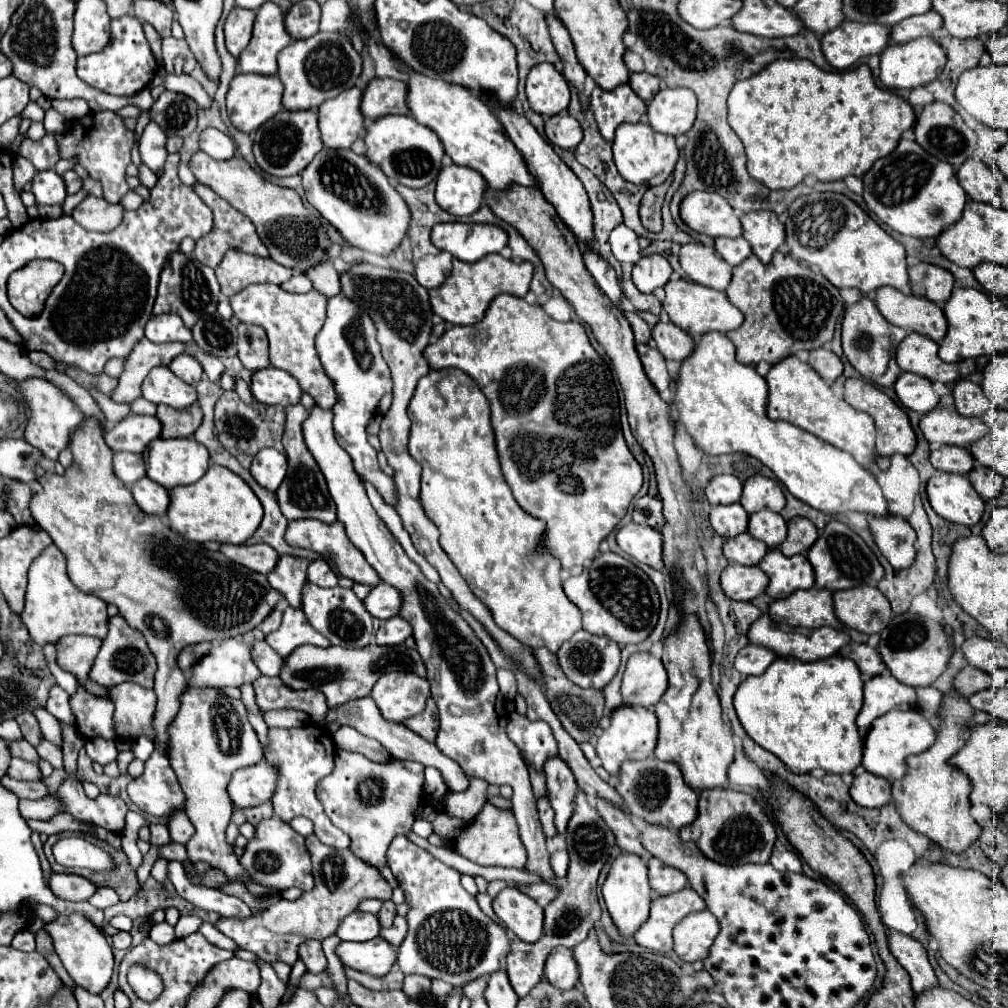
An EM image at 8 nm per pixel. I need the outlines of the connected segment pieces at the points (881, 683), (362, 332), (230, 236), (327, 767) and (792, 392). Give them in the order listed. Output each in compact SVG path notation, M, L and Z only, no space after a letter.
M877 675L865 683L865 703L857 717L861 737L867 735L871 723L891 709L909 711L917 707L915 689L897 681L893 675Z
M343 293L335 295L327 303L327 319L319 331L315 345L321 357L321 365L327 377L333 381L337 403L333 407L333 429L337 443L351 455L355 471L367 477L389 505L395 505L395 487L389 475L385 475L377 465L377 451L367 443L367 423L371 421L381 397L391 393L393 381L387 363L381 357L381 347L375 339L373 319Z
M195 185L193 187L195 193L199 193L199 197L205 201L205 205L211 207L213 215L215 215L215 225L211 229L211 233L207 237L201 237L195 245L195 259L211 269L215 269L223 259L223 255L229 251L229 249L241 249L241 251L249 251L253 255L263 255L263 257L269 257L267 253L267 247L259 241L257 233L255 233L255 225L249 221L249 217L245 217L243 213L239 213L237 209L233 209L225 199L217 197L217 193L213 193L209 187L205 185Z
M305 725L299 729L270 728L269 745L264 749L264 757L279 771L279 789L275 791L273 797L275 815L283 821L291 821L293 817L303 815L313 821L315 835L319 837L321 843L335 849L349 847L351 839L325 817L323 807L319 805L319 799L315 795L317 783L327 773L331 773L335 759L335 745L327 729L323 725Z
M795 355L781 359L777 365L771 365L767 373L767 417L787 421L799 429L813 433L815 437L851 453L855 461L863 467L873 463L875 449L875 425L871 415L853 409L845 399L835 397L831 387L817 375L817 371L799 361Z

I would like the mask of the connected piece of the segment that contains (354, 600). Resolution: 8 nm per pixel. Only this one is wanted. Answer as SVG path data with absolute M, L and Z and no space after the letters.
M305 581L303 613L307 615L307 621L331 641L331 645L355 649L355 647L365 647L371 643L373 617L371 617L371 613L367 613L363 601L359 601L359 597L351 589L343 589L343 587L323 589L323 587L317 587L317 585Z

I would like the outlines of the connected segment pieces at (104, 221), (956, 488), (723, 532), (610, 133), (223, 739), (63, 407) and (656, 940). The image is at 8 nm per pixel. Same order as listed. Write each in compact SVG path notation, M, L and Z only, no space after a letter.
M87 195L73 209L71 217L87 231L111 231L123 219L123 205L111 205L105 199Z
M933 475L927 481L927 497L939 517L959 525L975 525L985 509L985 501L971 489L965 475Z
M741 503L717 505L717 507L711 507L709 521L711 521L711 527L715 529L717 535L729 539L729 537L735 537L735 535L747 531L749 515L741 507Z
M619 85L613 91L595 87L591 93L591 111L603 139L613 141L615 129L621 123L639 123L647 111L647 105L629 85Z
M187 687L181 695L179 713L167 727L167 757L187 797L185 813L191 823L195 823L195 837L187 843L187 855L195 863L207 861L209 865L223 869L229 879L239 875L245 877L245 885L253 895L273 895L275 891L255 885L247 873L243 873L233 847L229 847L225 841L225 829L231 821L233 809L233 801L227 793L229 779L237 769L251 767L263 759L263 745L247 719L247 709L243 701L227 697L221 689Z
M33 377L31 381L17 381L17 385L21 387L23 399L31 407L31 417L29 417L29 423L25 429L25 441L29 445L37 447L43 453L43 457L57 461L59 453L69 445L71 433L81 425L81 421L85 417L81 415L79 407L65 393L61 393L55 385L51 385L49 381Z
M685 887L679 893L657 897L651 901L649 919L637 929L635 941L641 947L653 951L671 951L673 949L671 931L675 923L681 921L687 913L703 909L705 901L691 887Z

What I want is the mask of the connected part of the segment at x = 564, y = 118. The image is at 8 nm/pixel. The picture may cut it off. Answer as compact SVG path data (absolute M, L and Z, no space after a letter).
M553 115L547 123L545 123L545 135L549 139L549 143L561 147L561 149L575 149L581 139L583 139L583 131L577 119L573 119L571 115Z

